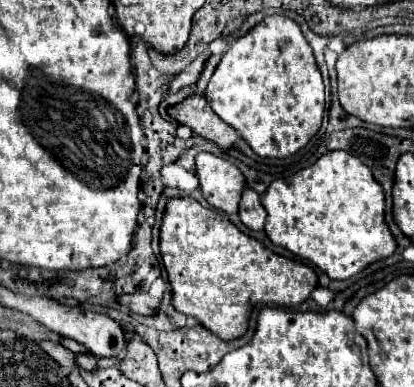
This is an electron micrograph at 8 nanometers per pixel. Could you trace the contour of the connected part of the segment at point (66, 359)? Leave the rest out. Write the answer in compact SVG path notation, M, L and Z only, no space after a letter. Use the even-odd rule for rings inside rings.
M41 341L39 343L43 351L47 351L61 367L69 367L73 369L75 367L75 353L65 349L61 343L55 343L55 341Z

